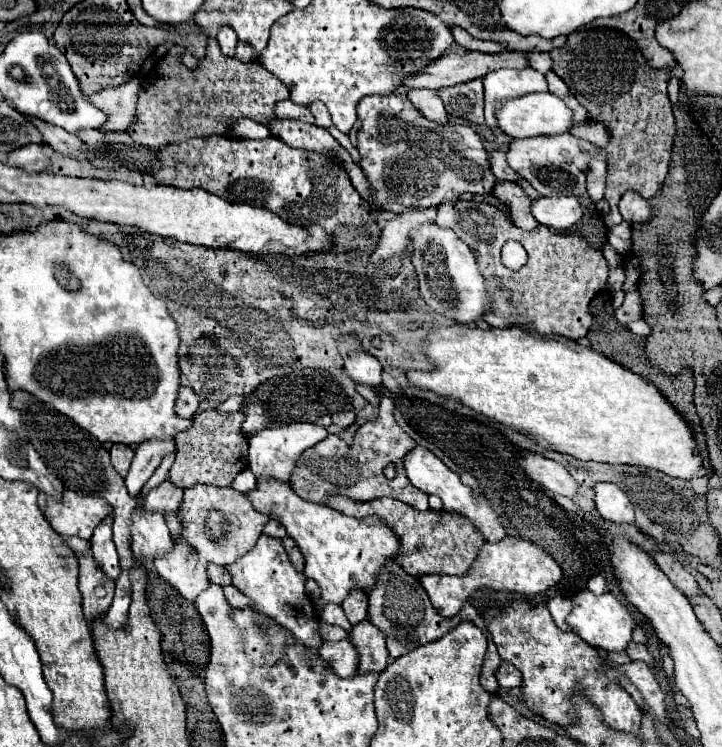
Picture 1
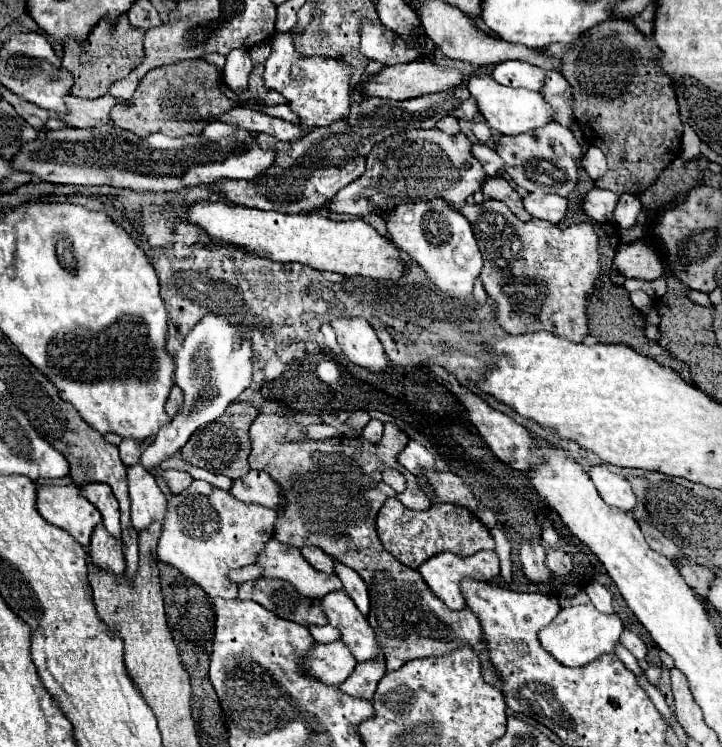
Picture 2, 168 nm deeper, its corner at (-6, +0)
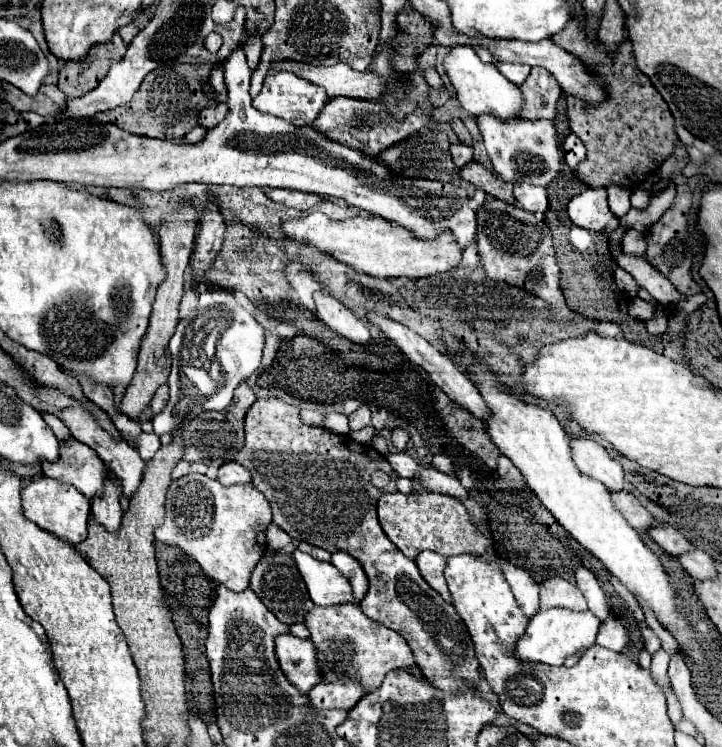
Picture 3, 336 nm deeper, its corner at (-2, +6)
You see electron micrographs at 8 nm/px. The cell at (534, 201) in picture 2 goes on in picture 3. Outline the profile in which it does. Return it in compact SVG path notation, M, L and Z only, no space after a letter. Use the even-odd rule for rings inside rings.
M518 182L514 184L514 198L518 206L522 206L532 214L544 214L548 210L548 196L542 186Z

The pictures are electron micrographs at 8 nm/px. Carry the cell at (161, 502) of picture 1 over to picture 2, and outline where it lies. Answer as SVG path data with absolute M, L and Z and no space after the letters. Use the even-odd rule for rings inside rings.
M162 470L162 478L168 484L172 494L180 494L182 490L186 490L192 484L192 476L180 470Z

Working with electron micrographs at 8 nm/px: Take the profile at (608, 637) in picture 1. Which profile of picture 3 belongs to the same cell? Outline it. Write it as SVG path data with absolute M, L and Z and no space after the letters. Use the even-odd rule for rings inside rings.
M550 608L530 618L526 632L518 638L514 658L520 662L542 662L550 666L562 666L570 654L582 652L594 644L600 620L592 612L570 612L564 608Z

